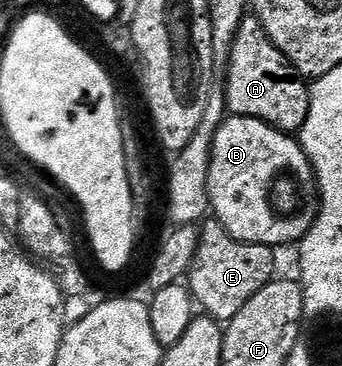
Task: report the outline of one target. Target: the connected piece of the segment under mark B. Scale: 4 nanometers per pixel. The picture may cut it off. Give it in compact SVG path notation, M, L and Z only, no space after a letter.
M232 115L225 118L213 139L211 159L209 161L208 193L211 199L211 210L216 213L219 226L228 234L243 243L261 243L278 249L282 243L295 244L307 234L309 220L301 217L281 217L272 207L271 191L276 179L289 171L308 171L308 156L305 155L300 143L291 134L277 131L261 119L248 119L244 115Z

